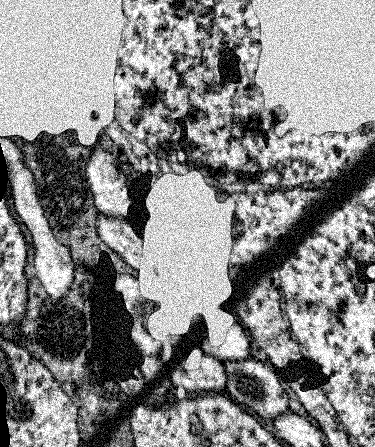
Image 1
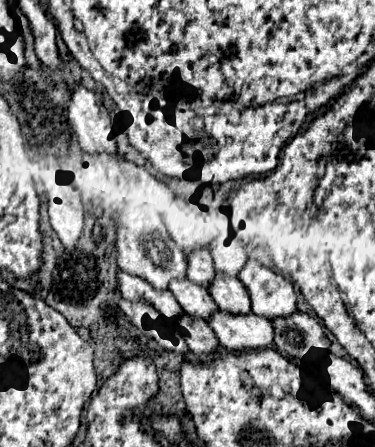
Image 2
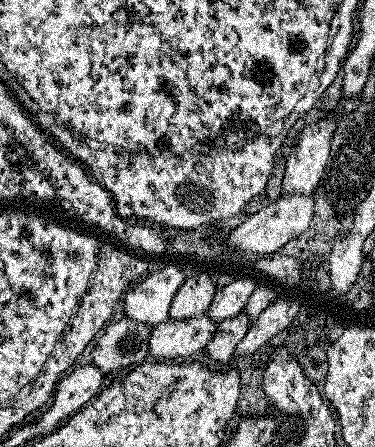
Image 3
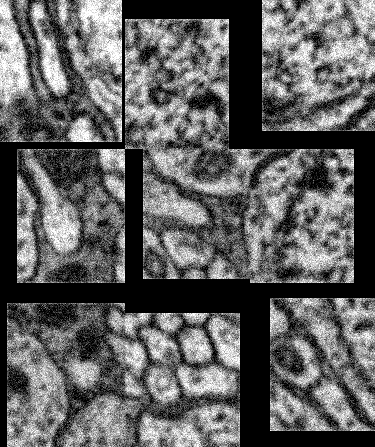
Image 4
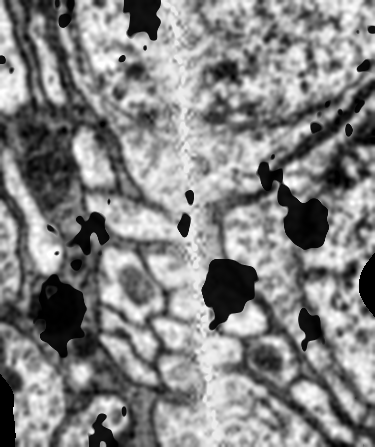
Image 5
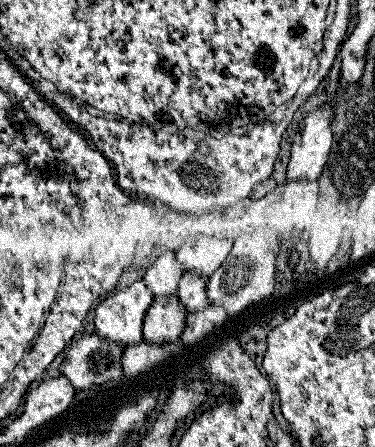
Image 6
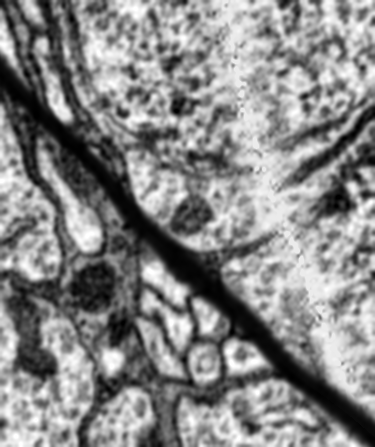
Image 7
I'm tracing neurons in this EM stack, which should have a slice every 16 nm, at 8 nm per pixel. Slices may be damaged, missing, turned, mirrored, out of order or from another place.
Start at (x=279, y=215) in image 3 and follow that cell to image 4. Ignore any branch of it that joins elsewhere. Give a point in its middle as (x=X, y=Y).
(x=148, y=195)

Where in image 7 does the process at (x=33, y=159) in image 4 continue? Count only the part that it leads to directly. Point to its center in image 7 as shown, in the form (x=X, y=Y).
(x=84, y=224)

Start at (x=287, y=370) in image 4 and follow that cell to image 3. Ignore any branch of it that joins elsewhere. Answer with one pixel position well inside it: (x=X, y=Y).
(x=122, y=345)

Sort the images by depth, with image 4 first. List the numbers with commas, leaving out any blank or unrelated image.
4, 7, 5, 1, 2, 6, 3

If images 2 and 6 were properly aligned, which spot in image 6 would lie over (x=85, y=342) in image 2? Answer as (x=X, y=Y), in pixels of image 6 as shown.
(x=276, y=327)

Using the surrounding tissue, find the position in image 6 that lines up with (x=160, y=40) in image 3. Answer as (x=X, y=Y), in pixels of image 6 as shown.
(x=158, y=17)

